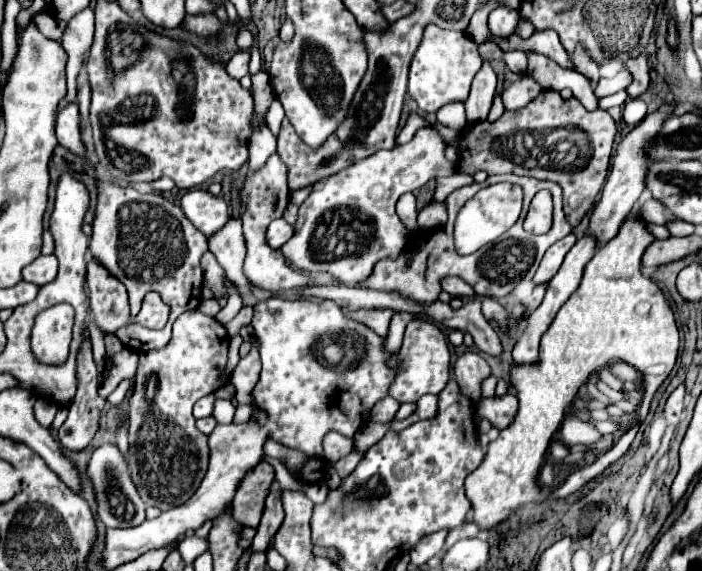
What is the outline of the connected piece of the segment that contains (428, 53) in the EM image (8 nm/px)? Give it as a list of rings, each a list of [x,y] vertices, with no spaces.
[[[429,24],[423,34],[423,42],[419,44],[411,70],[409,70],[409,94],[419,104],[423,112],[437,112],[441,106],[449,102],[465,102],[469,96],[469,86],[473,76],[481,68],[481,56],[477,54],[477,46],[465,32],[459,30],[443,30],[435,24]]]

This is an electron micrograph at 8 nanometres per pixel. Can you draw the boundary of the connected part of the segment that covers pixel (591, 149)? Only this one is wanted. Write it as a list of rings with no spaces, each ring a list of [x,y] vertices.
[[[543,90],[527,106],[503,112],[495,122],[469,122],[461,130],[461,162],[457,172],[473,176],[483,170],[487,174],[517,174],[539,180],[557,182],[563,188],[563,212],[571,226],[589,212],[583,200],[595,200],[605,182],[611,144],[615,138],[615,122],[609,112],[589,112],[577,98],[563,100],[557,90]]]

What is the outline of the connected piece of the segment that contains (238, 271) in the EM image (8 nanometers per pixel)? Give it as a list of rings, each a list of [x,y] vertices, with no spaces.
[[[229,220],[213,238],[209,238],[209,250],[215,254],[215,258],[217,258],[217,262],[223,266],[223,270],[225,270],[225,274],[227,274],[227,278],[235,284],[235,286],[239,286],[239,288],[251,288],[251,290],[255,290],[253,286],[251,286],[251,282],[247,282],[247,278],[243,276],[243,258],[245,258],[245,240],[243,240],[243,232],[241,232],[241,222],[239,220]]]

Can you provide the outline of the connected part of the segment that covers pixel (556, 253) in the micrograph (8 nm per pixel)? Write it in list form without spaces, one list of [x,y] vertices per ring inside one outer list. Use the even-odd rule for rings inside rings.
[[[569,234],[567,238],[555,242],[555,244],[545,252],[545,256],[543,256],[543,260],[541,260],[541,266],[537,268],[537,272],[535,272],[535,276],[533,276],[533,284],[549,282],[549,280],[557,274],[557,270],[559,270],[563,258],[565,258],[565,254],[571,250],[573,244],[575,244],[575,236],[573,236],[573,234]]]

